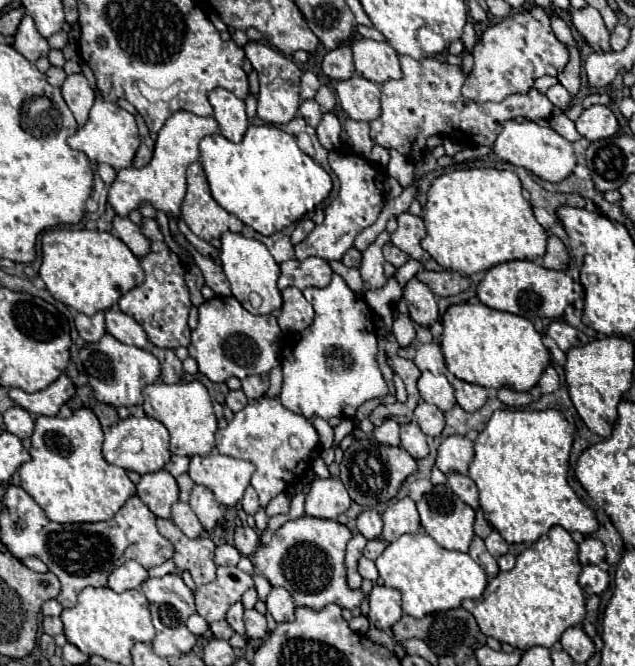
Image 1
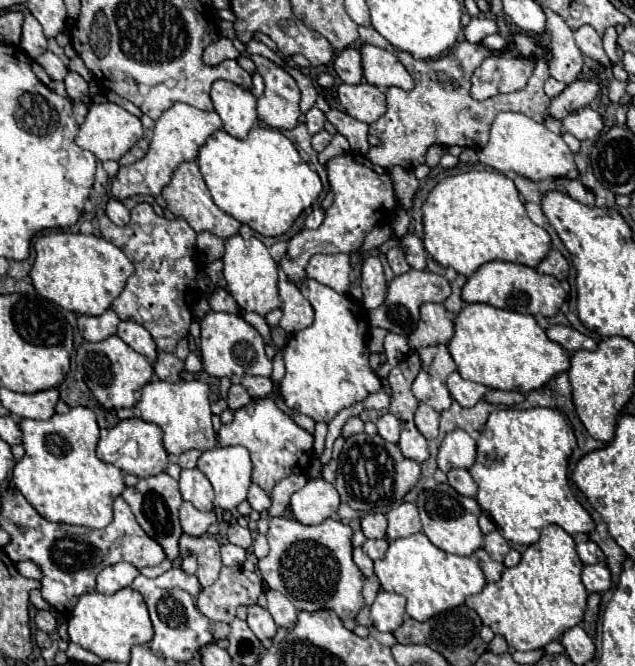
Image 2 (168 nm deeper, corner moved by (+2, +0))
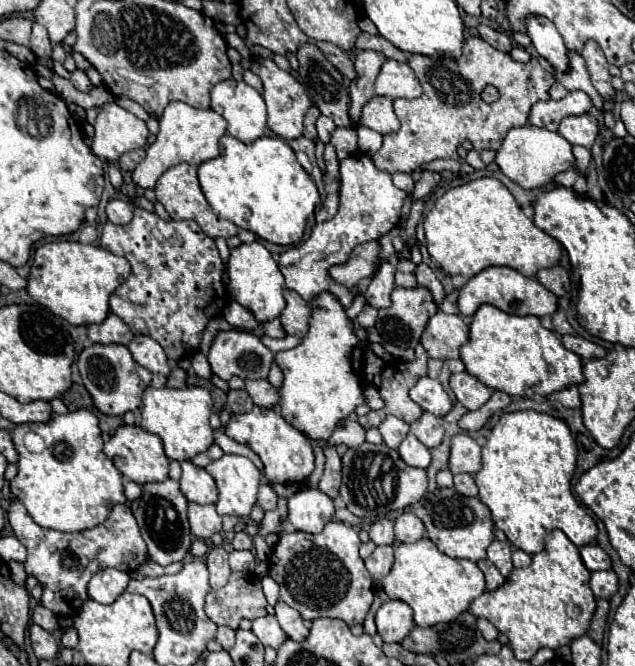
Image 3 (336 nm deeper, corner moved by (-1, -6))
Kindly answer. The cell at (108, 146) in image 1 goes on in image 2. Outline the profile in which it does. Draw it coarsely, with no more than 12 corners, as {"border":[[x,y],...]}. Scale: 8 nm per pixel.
{"border":[[90,102],[76,144],[120,160],[144,136],[138,116]]}

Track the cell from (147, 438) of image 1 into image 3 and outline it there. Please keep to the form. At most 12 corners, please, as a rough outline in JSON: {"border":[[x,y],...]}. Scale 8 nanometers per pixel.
{"border":[[119,426],[103,446],[137,484],[163,482],[163,442],[139,426]]}

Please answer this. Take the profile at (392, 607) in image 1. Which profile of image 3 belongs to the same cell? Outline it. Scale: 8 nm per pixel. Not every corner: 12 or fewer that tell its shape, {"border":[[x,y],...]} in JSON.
{"border":[[401,600],[377,610],[383,642],[401,642],[413,628],[413,610]]}

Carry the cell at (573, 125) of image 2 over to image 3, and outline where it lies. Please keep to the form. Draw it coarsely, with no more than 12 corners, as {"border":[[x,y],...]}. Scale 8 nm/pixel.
{"border":[[591,114],[563,118],[559,134],[591,148],[599,126]]}

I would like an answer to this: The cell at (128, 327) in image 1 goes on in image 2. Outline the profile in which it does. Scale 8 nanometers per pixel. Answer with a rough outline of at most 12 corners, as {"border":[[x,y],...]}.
{"border":[[132,320],[118,324],[118,334],[132,350],[156,360],[150,332]]}

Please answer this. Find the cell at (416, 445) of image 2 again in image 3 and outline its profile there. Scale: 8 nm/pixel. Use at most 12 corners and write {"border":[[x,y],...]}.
{"border":[[407,434],[399,456],[415,468],[427,468],[431,452],[415,434]]}

